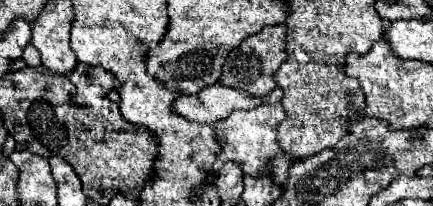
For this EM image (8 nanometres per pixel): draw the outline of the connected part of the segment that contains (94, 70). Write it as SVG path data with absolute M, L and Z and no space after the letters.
M78 63L76 69L70 75L70 81L74 83L76 91L70 95L76 105L90 105L94 99L106 97L110 91L120 87L120 81L112 77L110 71L106 71L100 65L86 65Z

